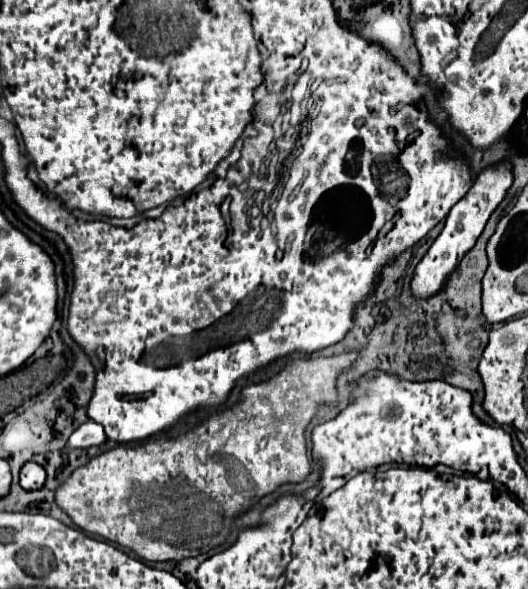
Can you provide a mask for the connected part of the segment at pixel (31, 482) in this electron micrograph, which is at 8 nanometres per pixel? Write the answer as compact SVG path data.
M26 463L20 471L20 485L28 491L42 489L46 481L46 471L38 463Z

